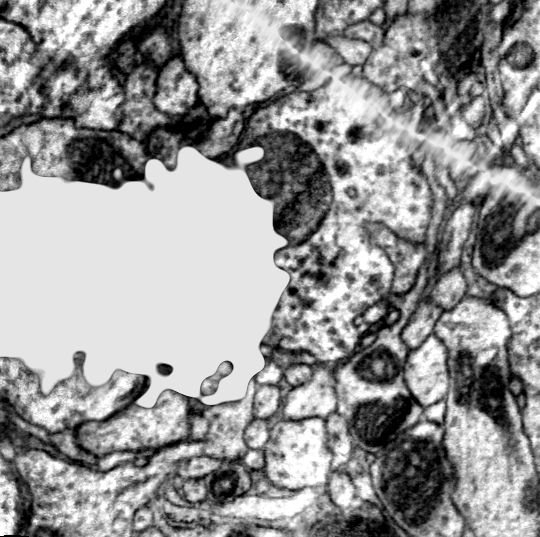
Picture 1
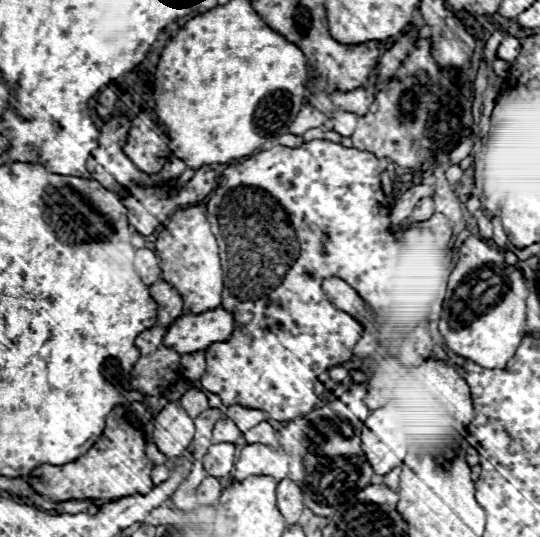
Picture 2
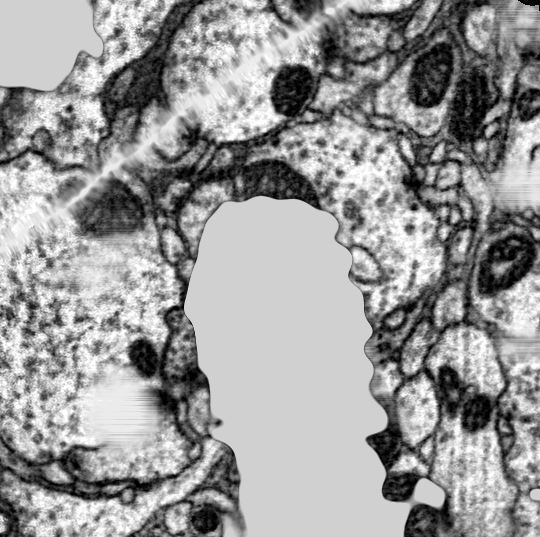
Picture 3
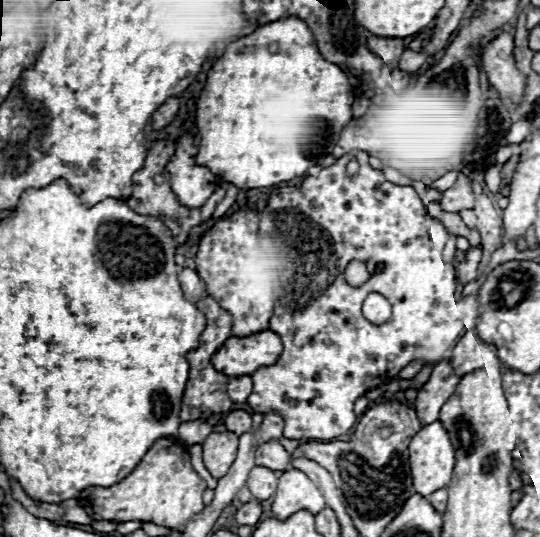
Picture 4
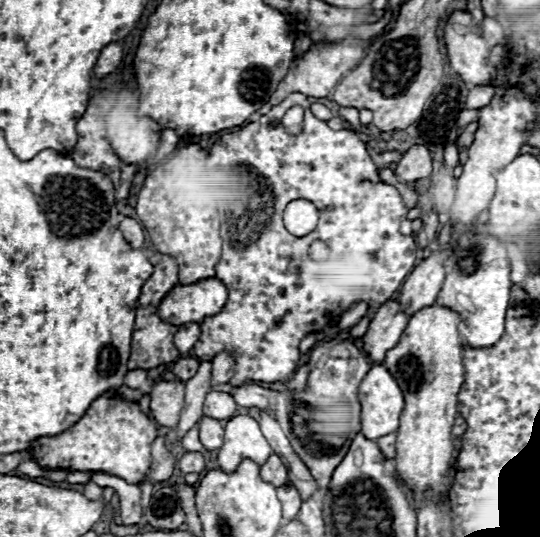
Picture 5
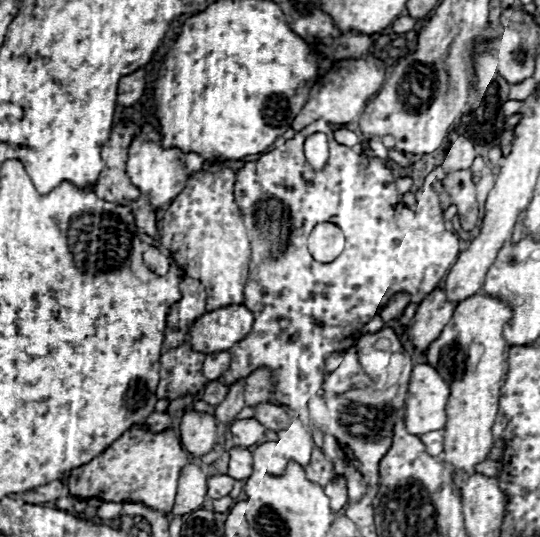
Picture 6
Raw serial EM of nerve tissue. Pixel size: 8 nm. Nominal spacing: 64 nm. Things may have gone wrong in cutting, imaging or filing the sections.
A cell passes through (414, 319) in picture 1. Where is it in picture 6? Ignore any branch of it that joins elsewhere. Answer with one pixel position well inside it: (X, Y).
(434, 313)

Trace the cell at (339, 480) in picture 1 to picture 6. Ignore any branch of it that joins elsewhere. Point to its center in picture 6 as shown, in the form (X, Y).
(337, 491)

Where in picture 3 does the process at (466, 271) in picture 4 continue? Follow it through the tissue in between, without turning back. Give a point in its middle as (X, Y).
(459, 246)

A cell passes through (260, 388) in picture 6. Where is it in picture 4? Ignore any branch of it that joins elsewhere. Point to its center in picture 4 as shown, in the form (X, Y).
(272, 426)

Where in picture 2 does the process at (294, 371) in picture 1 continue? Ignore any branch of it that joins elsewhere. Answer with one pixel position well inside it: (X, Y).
(263, 432)

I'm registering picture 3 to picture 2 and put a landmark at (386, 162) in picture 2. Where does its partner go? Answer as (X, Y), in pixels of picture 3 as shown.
(409, 135)

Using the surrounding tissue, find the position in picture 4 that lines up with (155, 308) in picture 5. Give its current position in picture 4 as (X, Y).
(211, 360)

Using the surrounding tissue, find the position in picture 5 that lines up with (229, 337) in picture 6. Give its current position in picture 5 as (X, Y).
(203, 310)

